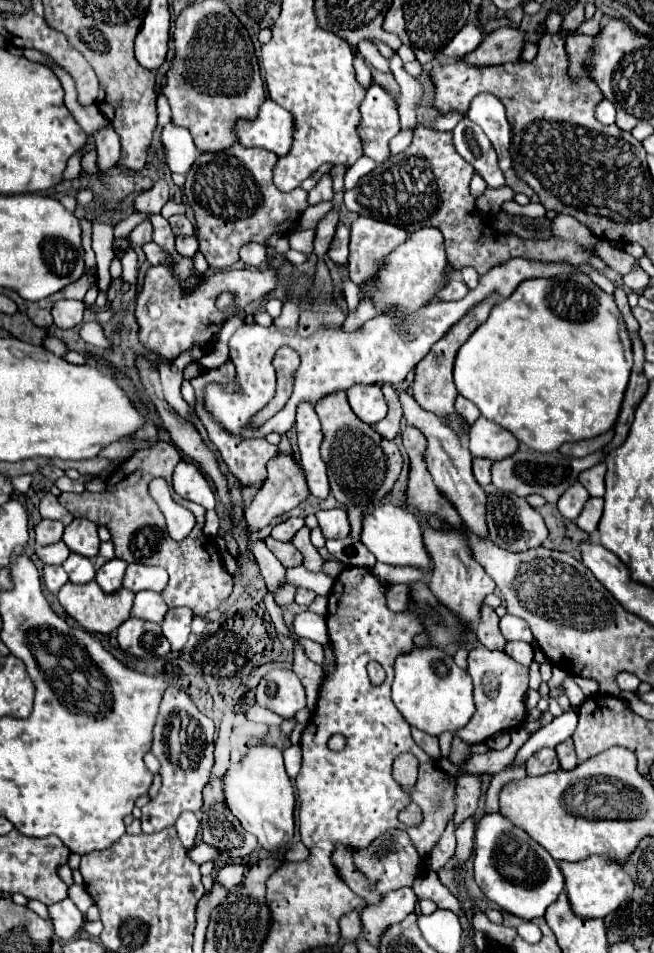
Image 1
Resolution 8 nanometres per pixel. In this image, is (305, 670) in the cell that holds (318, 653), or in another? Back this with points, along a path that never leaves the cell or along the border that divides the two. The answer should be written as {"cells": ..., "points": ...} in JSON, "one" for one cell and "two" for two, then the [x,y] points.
{"cells":"two","points":[[298,641],[302,645],[302,648],[304,649],[306,656],[312,662],[321,664]]}

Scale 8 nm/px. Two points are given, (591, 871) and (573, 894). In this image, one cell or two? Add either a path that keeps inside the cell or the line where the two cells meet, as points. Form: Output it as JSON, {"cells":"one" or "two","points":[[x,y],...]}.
{"cells":"one","points":[[571,887]]}

